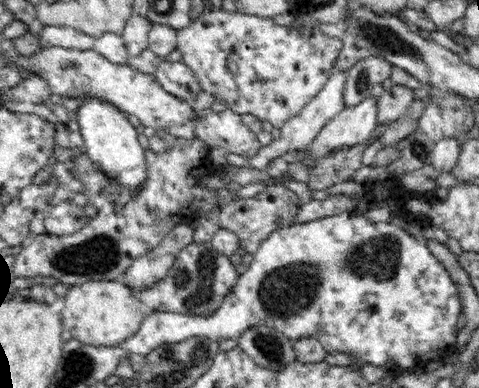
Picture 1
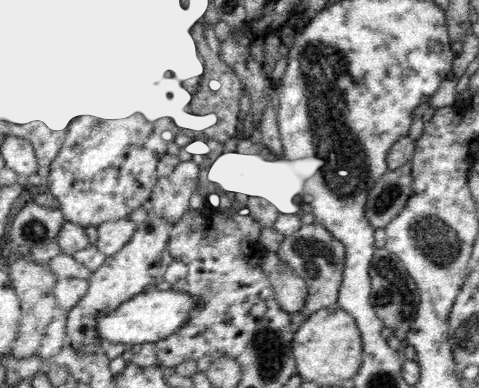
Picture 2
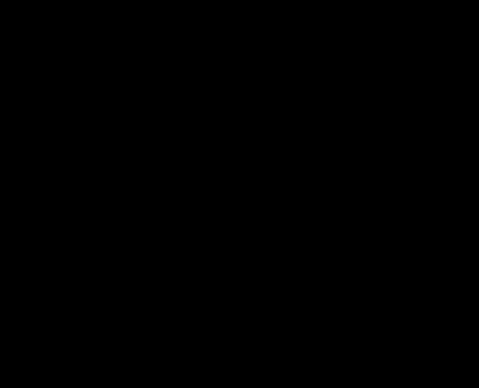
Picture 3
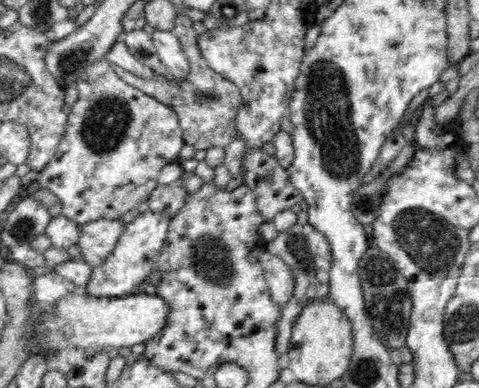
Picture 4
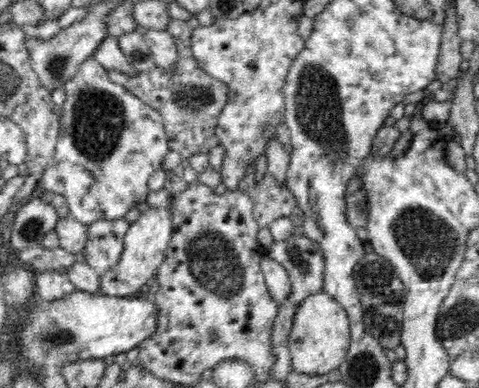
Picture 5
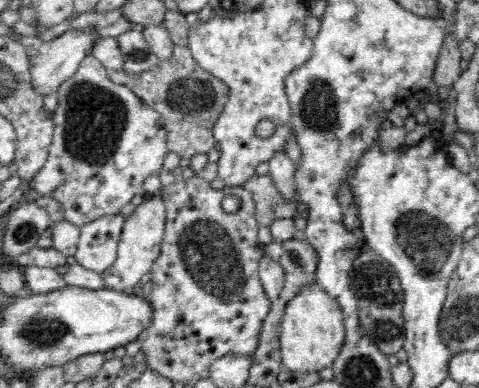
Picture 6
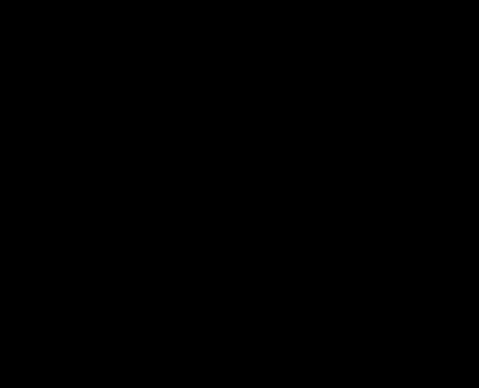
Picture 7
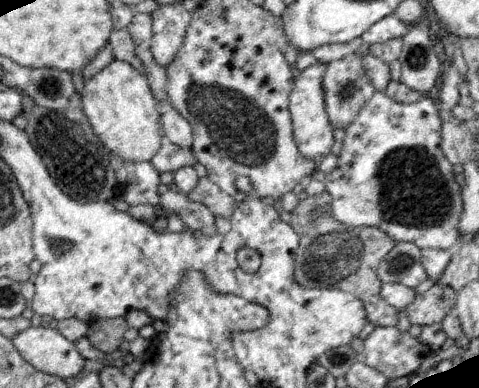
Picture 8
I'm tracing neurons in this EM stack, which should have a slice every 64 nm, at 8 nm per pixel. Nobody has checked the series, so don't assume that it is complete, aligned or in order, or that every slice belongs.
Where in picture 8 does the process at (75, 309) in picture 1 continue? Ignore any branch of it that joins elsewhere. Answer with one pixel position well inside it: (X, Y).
(118, 107)

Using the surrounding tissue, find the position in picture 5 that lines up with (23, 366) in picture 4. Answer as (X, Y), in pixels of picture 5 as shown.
(24, 372)

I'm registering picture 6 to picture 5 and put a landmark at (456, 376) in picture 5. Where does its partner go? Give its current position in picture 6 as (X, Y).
(463, 381)

